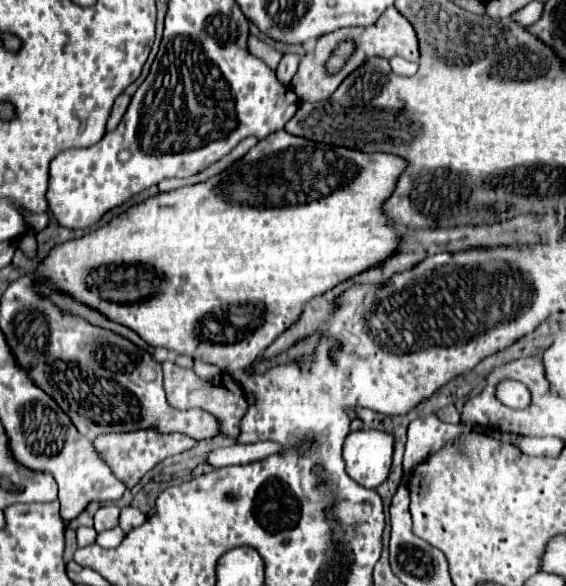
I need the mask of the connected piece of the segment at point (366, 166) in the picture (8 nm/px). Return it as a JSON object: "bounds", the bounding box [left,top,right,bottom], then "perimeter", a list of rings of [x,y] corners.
{"bounds":[33,131,405,371],"perimeter":[[[275,131],[269,137],[261,139],[245,157],[235,161],[233,167],[225,169],[217,177],[211,177],[195,185],[179,187],[173,191],[157,193],[129,207],[125,213],[113,217],[105,227],[89,235],[83,235],[79,239],[55,245],[47,253],[47,257],[41,261],[37,271],[33,273],[33,283],[35,285],[43,283],[57,293],[63,293],[67,297],[73,297],[89,305],[91,309],[105,315],[109,321],[115,321],[135,331],[151,347],[163,347],[177,355],[187,355],[193,361],[217,365],[221,371],[241,371],[247,365],[251,365],[255,357],[263,353],[263,349],[267,349],[271,341],[297,319],[307,299],[333,289],[343,279],[353,277],[365,271],[367,267],[381,263],[383,259],[391,257],[397,251],[399,235],[391,229],[391,221],[383,215],[381,205],[387,199],[387,195],[391,195],[391,191],[395,189],[395,179],[401,175],[403,167],[405,167],[405,161],[395,155],[387,155],[387,153],[369,155],[369,153],[351,151],[351,149],[335,147],[335,145],[325,147],[323,143],[315,143],[305,137],[295,137],[295,135],[289,135],[287,131]]]}

